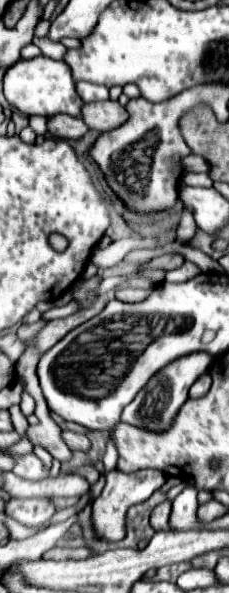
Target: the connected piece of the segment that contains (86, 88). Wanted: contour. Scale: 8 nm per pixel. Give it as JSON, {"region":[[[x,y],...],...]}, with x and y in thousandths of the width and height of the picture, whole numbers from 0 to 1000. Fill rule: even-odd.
{"region":[[[328,138],[336,159],[362,172],[424,172],[424,169],[467,169],[476,165],[476,148],[397,142],[397,138]]]}

